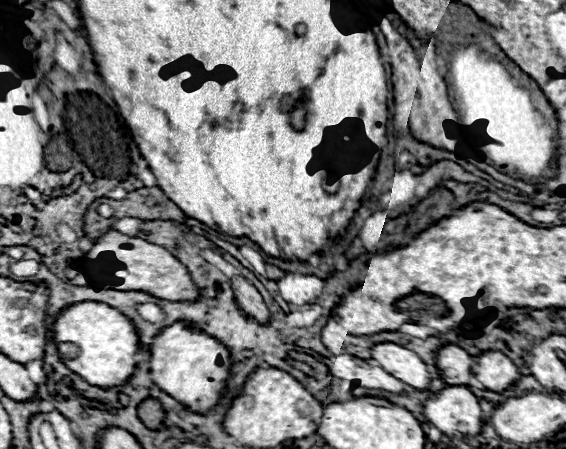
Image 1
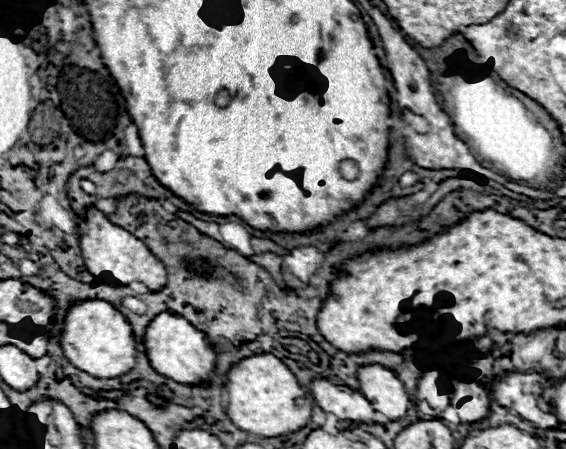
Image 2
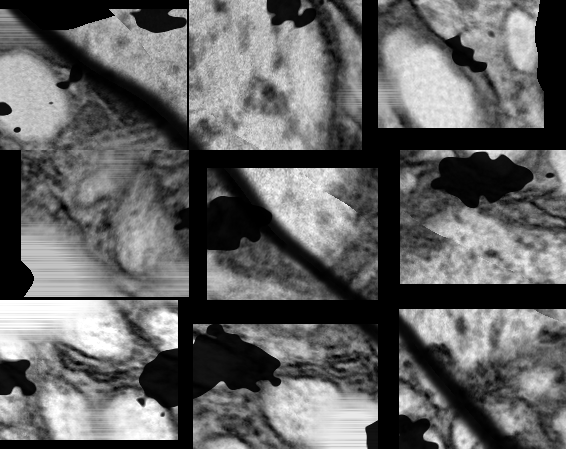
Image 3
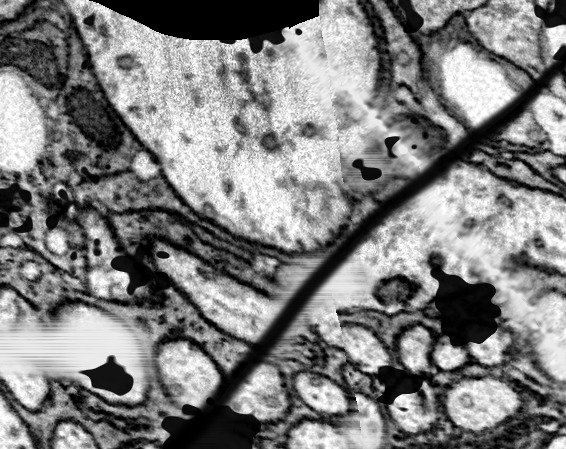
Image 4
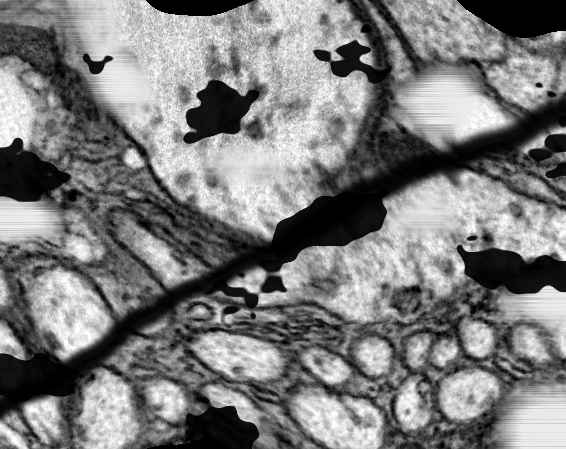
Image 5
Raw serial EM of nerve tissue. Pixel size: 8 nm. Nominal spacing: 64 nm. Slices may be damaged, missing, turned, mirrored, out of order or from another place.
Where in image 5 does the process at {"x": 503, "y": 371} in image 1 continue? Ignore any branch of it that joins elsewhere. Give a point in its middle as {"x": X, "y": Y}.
{"x": 446, "y": 351}

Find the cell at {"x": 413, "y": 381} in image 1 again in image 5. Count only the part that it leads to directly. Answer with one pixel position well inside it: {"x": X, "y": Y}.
{"x": 372, "y": 354}

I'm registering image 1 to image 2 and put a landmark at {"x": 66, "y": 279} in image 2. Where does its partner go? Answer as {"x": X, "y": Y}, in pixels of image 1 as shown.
{"x": 49, "y": 276}

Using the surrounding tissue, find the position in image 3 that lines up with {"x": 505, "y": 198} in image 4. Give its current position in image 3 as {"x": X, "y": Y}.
{"x": 514, "y": 234}

